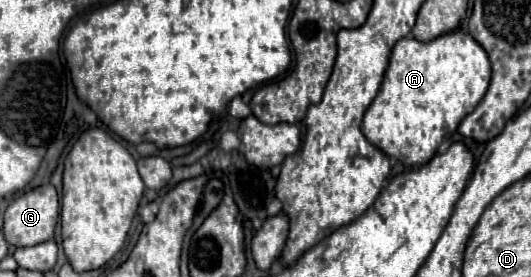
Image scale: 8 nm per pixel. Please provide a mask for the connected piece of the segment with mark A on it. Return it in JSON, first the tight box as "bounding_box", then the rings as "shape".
{"bounding_box":[364,30,490,166],"shape":[[[461,30],[442,34],[430,42],[416,38],[398,40],[392,48],[378,96],[364,114],[364,136],[404,166],[430,162],[442,140],[456,132],[460,120],[468,116],[486,94],[490,70],[484,48]]]}

